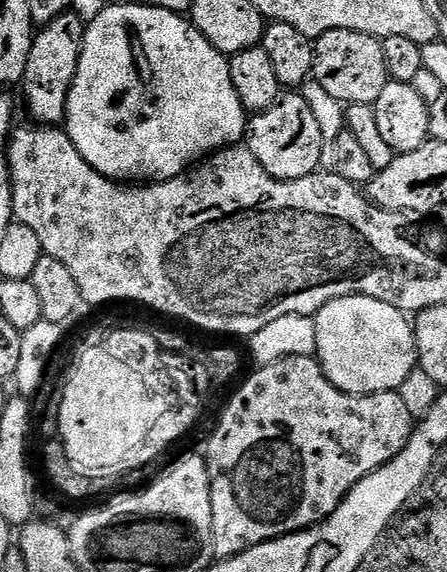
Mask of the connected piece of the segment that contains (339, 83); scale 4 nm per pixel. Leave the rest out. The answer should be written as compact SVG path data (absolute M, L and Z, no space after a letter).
M328 31L314 41L313 80L334 101L346 101L347 106L373 105L388 80L382 41L360 31Z

